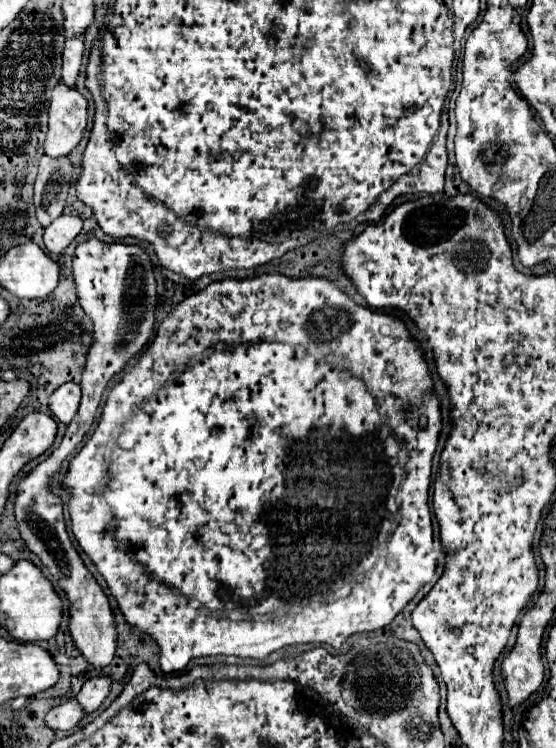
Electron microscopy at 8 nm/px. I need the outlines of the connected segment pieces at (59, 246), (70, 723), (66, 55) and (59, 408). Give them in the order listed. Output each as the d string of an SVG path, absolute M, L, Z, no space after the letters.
M59 216L57 220L53 220L47 228L45 228L45 234L43 234L43 240L45 240L45 246L49 252L55 252L55 254L61 254L69 244L71 240L81 232L83 228L83 222L81 218L77 216Z
M75 698L65 700L63 704L55 706L47 716L45 716L45 724L53 730L63 730L69 732L71 728L75 728L75 724L85 716L85 712L79 708L79 702Z
M85 32L79 34L77 38L71 38L65 42L63 50L63 82L67 86L75 86L75 80L81 70L81 60L83 60L83 50L85 50Z
M63 384L59 386L49 398L49 410L57 416L59 422L69 424L71 418L77 414L81 402L81 386L79 384Z

